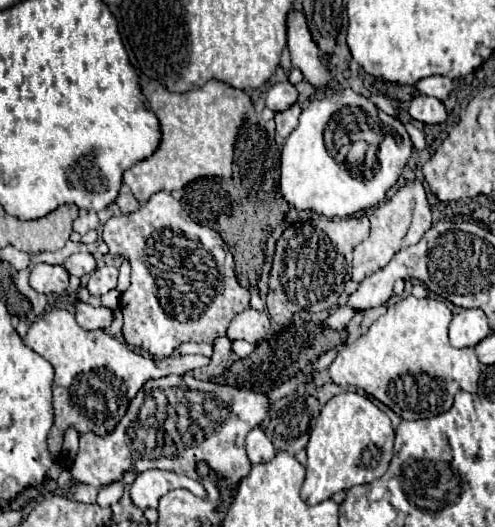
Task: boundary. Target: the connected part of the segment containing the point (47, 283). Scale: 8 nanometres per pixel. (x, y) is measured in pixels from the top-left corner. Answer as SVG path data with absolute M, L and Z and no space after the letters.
M37 264L31 270L29 284L35 292L41 294L61 294L69 284L69 274L63 266L49 266L49 264Z

